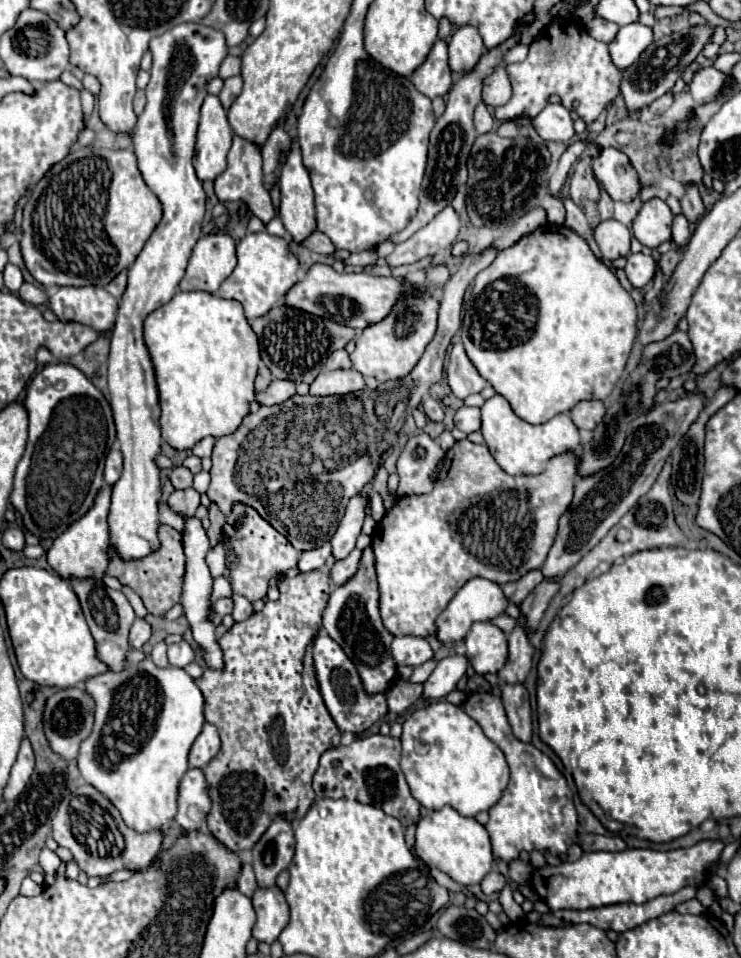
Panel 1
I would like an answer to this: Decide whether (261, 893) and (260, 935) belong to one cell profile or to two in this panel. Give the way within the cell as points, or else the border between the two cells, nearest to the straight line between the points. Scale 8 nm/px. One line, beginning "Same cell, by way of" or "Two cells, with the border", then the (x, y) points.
Same cell, by way of (270, 918)

